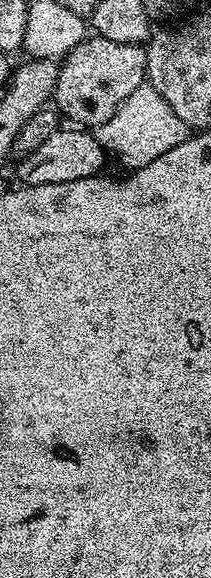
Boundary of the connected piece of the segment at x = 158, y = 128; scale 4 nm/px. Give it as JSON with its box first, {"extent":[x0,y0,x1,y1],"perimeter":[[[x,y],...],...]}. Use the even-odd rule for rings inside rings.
{"extent":[94,82,190,170],"perimeter":[[[145,82],[118,106],[118,110],[94,132],[96,141],[104,147],[105,153],[112,156],[124,167],[124,170],[135,170],[154,162],[154,158],[162,158],[166,150],[174,150],[174,146],[182,146],[190,135],[190,130],[174,110],[170,110],[170,102],[158,94],[152,85]]]}

